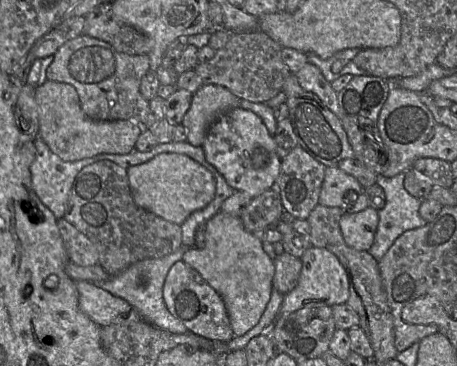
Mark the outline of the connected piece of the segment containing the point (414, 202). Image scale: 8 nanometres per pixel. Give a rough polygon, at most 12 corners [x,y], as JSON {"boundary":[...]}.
{"boundary":[[405,172],[376,175],[385,206],[368,250],[377,261],[402,233],[427,224]]}

